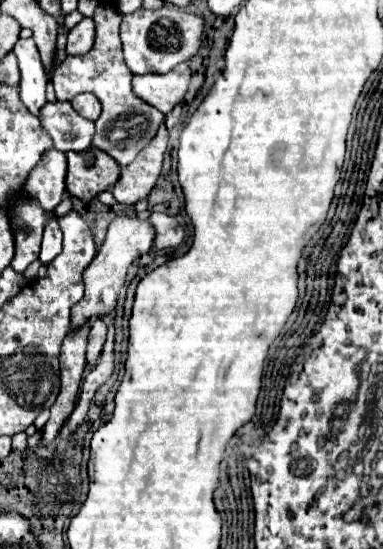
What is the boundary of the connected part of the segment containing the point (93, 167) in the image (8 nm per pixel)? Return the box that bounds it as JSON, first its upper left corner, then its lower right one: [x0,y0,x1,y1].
[66,146,120,202]

